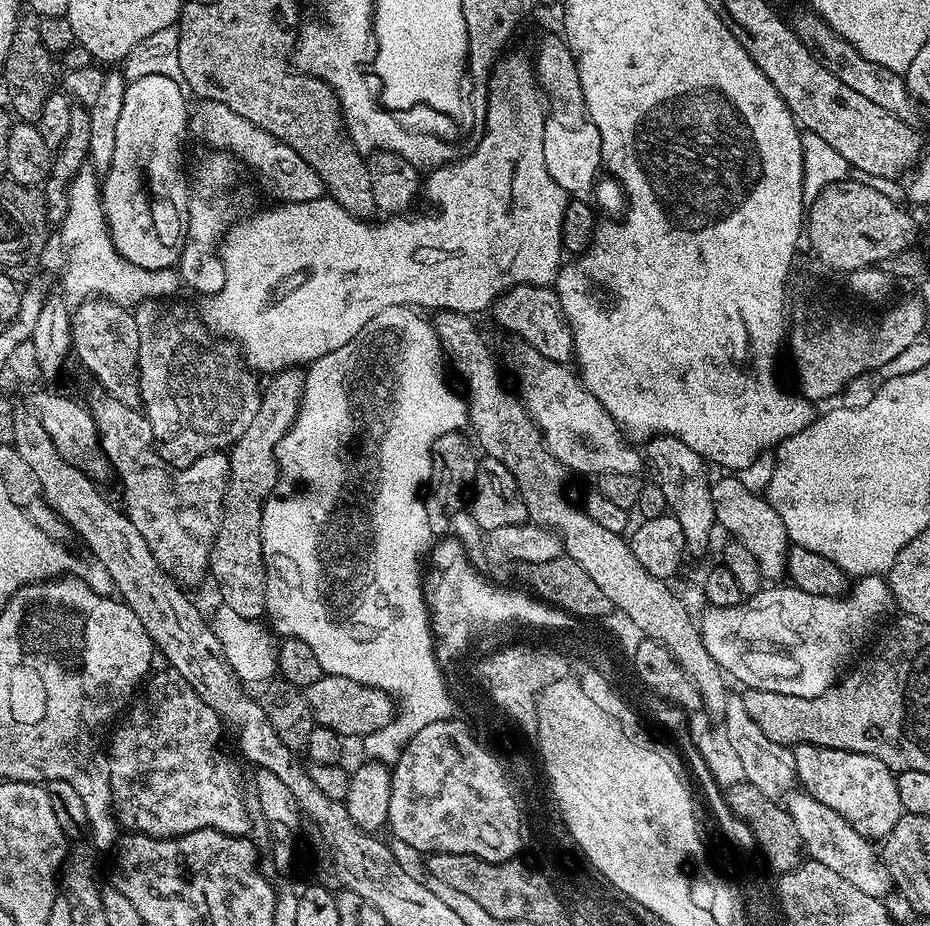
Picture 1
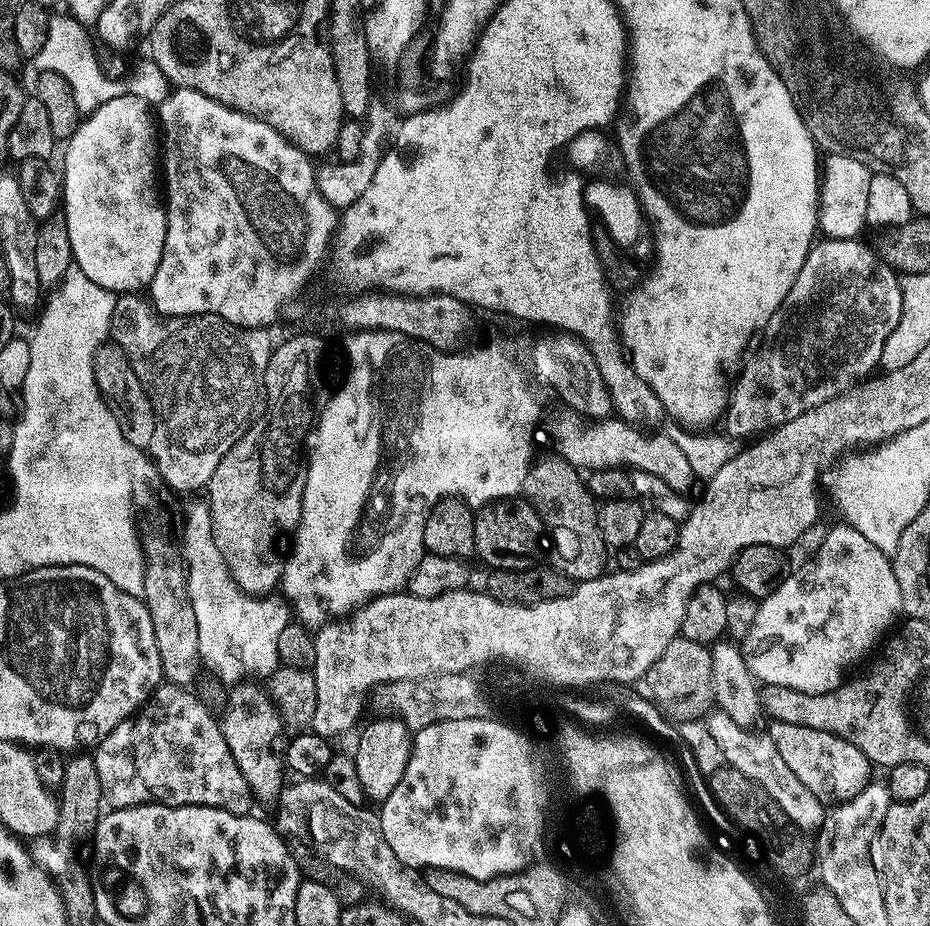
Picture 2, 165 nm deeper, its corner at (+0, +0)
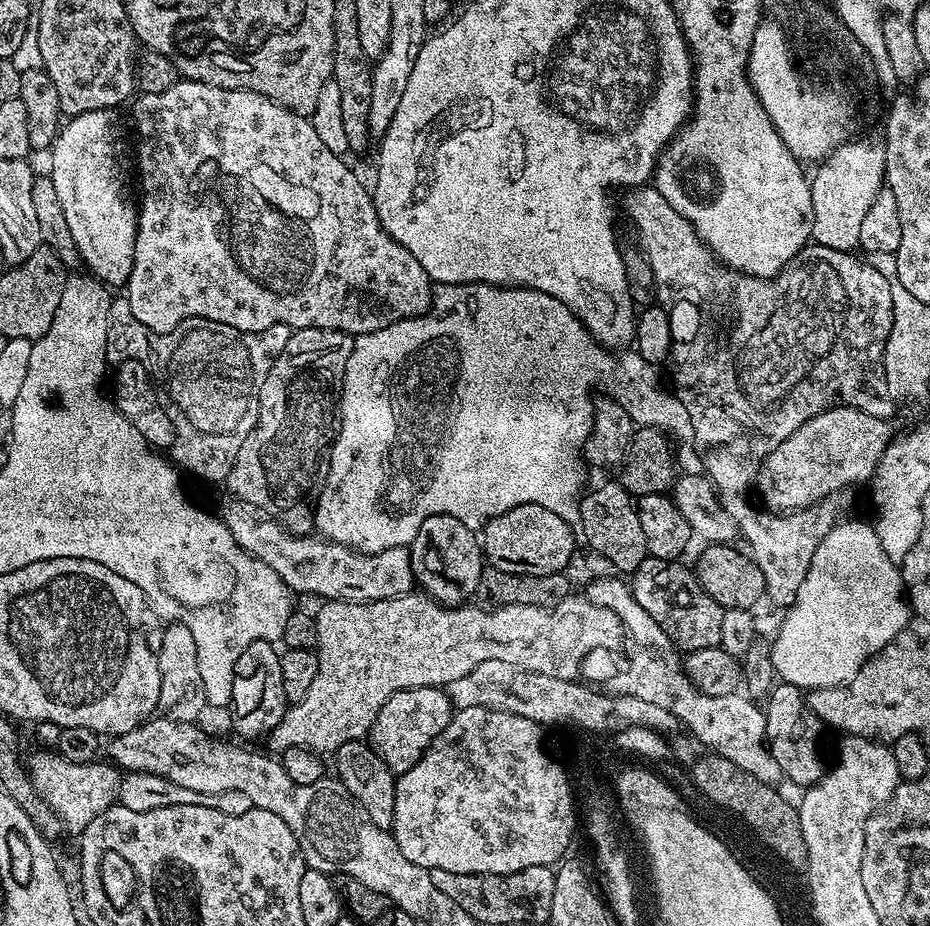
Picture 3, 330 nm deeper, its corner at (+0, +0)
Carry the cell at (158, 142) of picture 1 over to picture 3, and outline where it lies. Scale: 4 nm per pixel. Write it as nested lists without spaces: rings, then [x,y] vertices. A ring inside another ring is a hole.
[[[94,110],[93,112],[83,112],[81,116],[73,116],[61,127],[55,142],[52,143],[50,155],[52,155],[52,169],[50,175],[54,182],[54,187],[58,189],[58,199],[62,202],[62,210],[66,210],[66,226],[70,226],[70,234],[74,234],[74,246],[80,252],[80,258],[85,268],[95,279],[105,286],[112,284],[127,285],[130,278],[130,270],[136,265],[136,218],[138,208],[135,203],[128,201],[128,192],[124,189],[124,180],[120,177],[120,160],[116,157],[116,128],[112,125],[113,113],[108,110]]]

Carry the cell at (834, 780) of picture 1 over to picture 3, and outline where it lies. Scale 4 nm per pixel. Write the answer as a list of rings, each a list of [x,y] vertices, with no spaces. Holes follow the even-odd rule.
[[[777,683],[776,687],[766,697],[764,708],[766,730],[764,735],[768,741],[768,748],[774,754],[781,773],[788,776],[796,784],[811,786],[818,784],[826,771],[826,763],[820,757],[821,725],[816,715],[808,709],[806,696],[801,689],[794,685]]]

